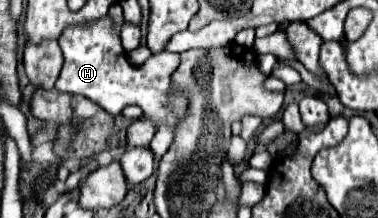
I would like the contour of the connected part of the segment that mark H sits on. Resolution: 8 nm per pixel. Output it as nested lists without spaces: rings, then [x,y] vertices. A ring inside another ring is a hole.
[[[110,16],[92,20],[88,24],[72,24],[64,28],[58,42],[64,54],[64,66],[54,88],[68,94],[82,94],[100,104],[100,108],[112,116],[120,114],[126,104],[138,104],[144,114],[158,124],[158,132],[152,138],[150,150],[154,158],[160,160],[174,138],[174,124],[184,116],[188,104],[182,92],[176,92],[172,98],[166,94],[171,89],[171,75],[178,68],[180,55],[163,51],[152,54],[140,66],[130,64],[120,44],[120,28]]]

